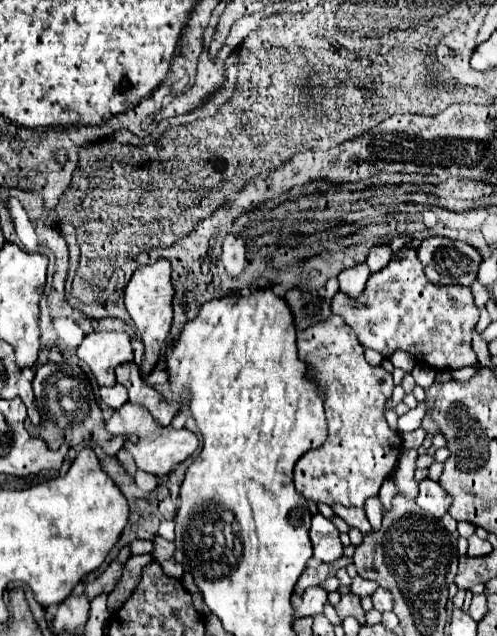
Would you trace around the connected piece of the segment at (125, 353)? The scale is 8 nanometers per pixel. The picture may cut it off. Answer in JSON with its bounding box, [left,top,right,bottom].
[77,331,133,387]

